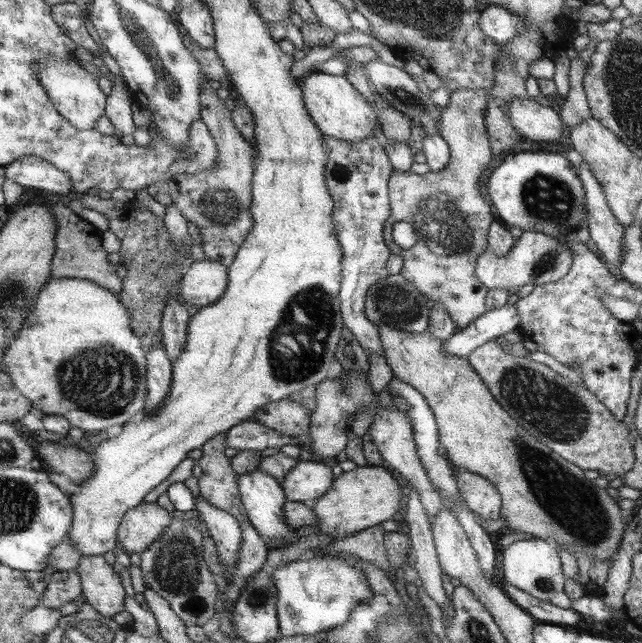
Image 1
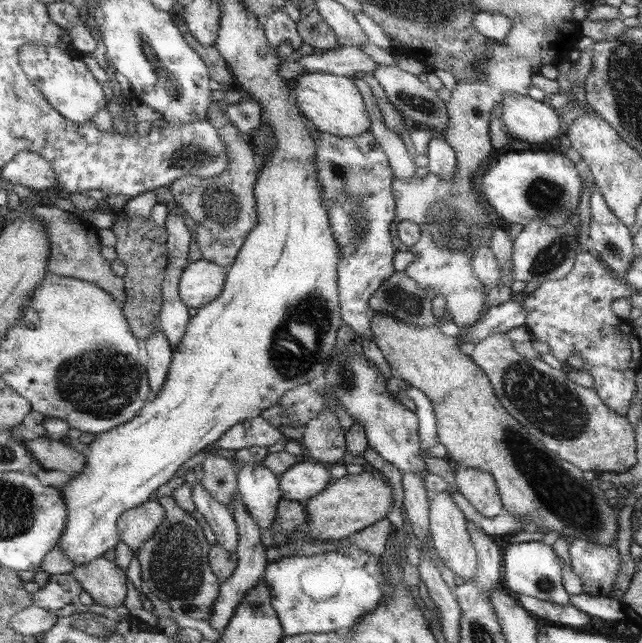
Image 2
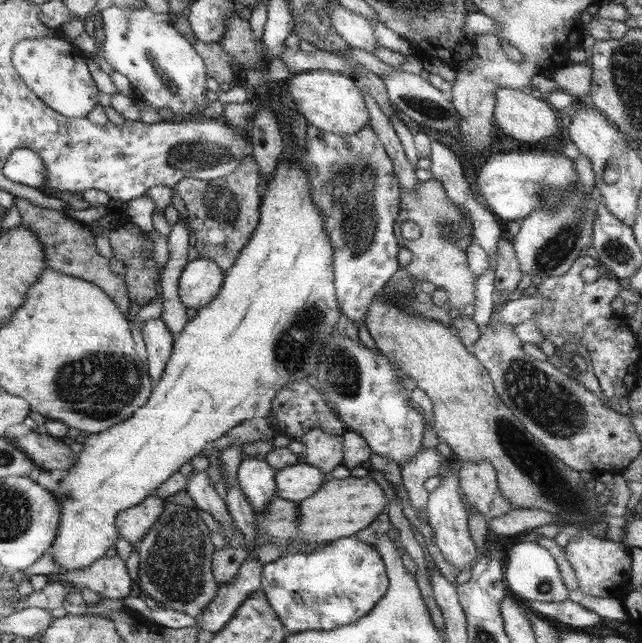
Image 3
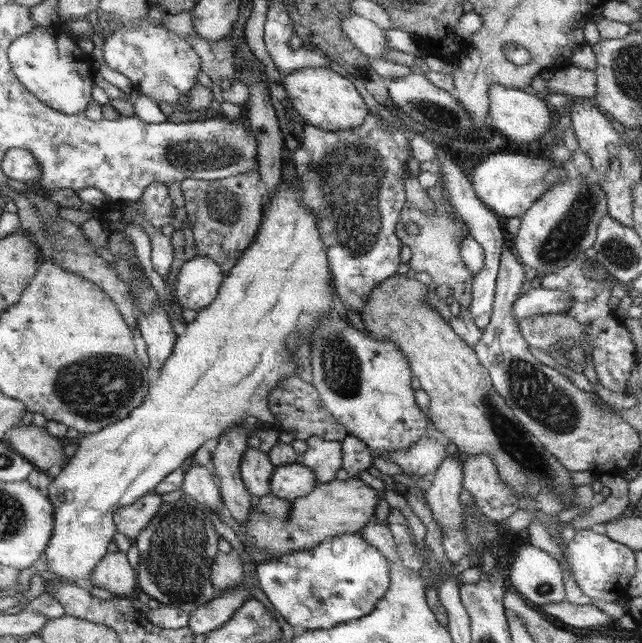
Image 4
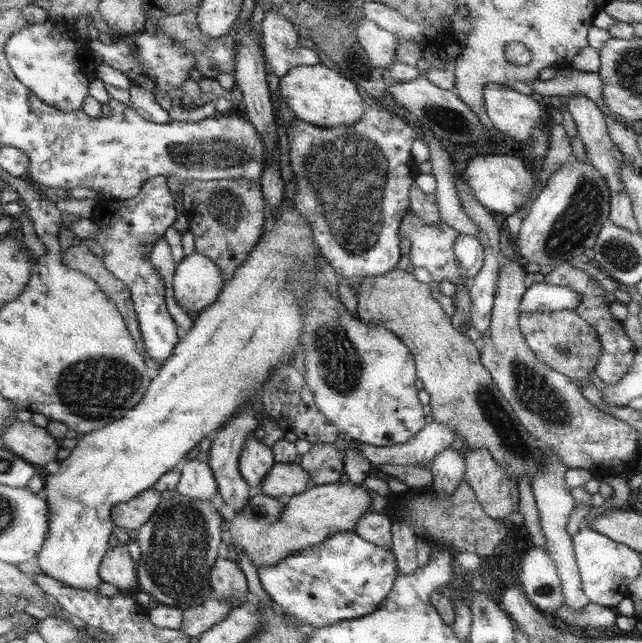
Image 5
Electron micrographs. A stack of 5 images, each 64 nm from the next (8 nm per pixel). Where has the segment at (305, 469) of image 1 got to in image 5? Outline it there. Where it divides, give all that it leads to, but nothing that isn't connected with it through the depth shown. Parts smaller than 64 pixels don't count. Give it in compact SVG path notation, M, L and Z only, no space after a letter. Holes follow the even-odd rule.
M275 464L267 472L267 478L259 482L261 494L269 498L279 498L279 496L295 496L303 494L311 486L311 478L303 468L297 464Z

